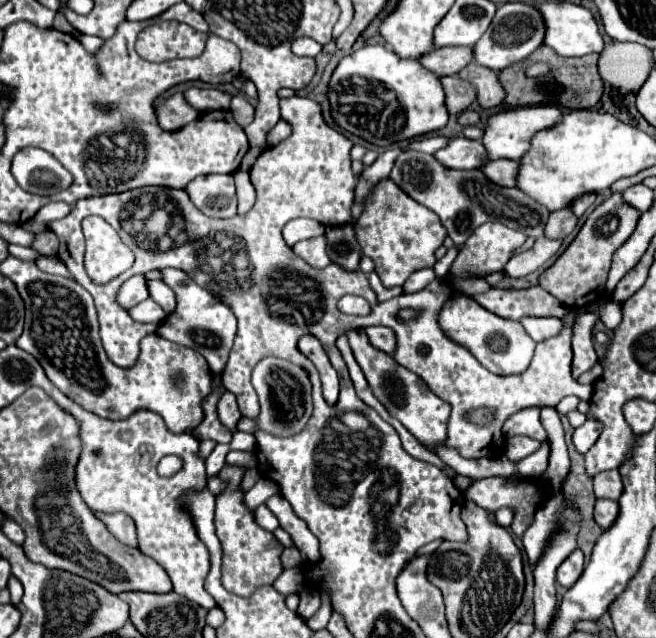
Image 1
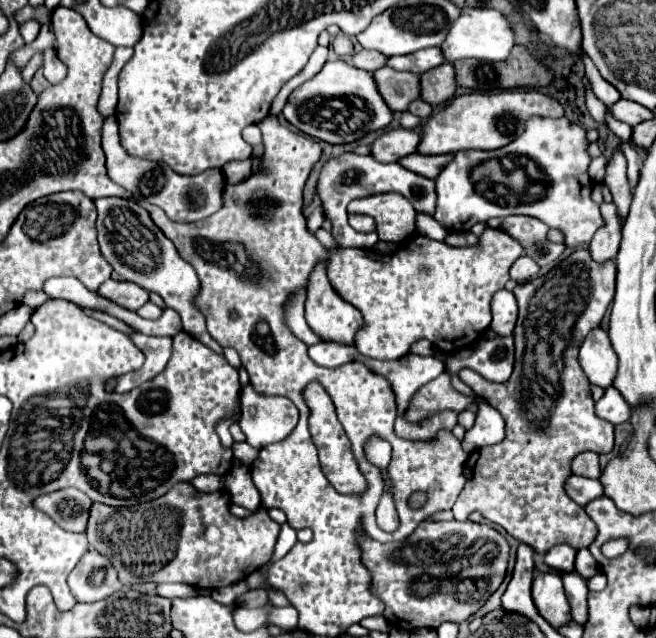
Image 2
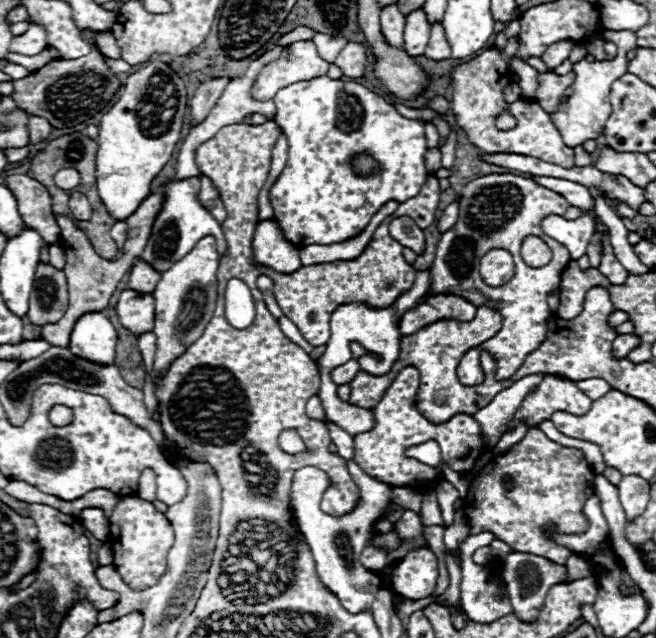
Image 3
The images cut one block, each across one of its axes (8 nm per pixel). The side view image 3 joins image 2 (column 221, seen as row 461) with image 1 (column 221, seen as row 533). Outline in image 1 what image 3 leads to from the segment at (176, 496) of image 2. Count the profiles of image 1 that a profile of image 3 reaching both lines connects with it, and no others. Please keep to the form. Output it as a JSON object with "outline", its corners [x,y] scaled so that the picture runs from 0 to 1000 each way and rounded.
{"outline":[[[341,730],[335,749],[345,755],[345,765],[329,777],[329,837],[338,850],[338,918],[348,928],[363,934],[384,934],[396,918],[415,915],[427,897],[427,868],[433,856],[421,846],[421,840],[402,828],[396,828],[387,815],[387,806],[372,790],[372,768],[366,765],[369,746],[375,734],[369,730]]]}

